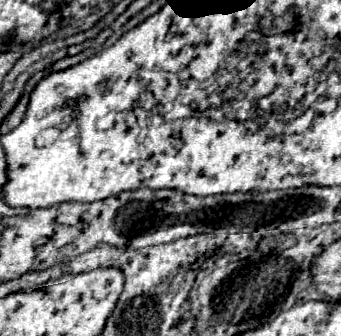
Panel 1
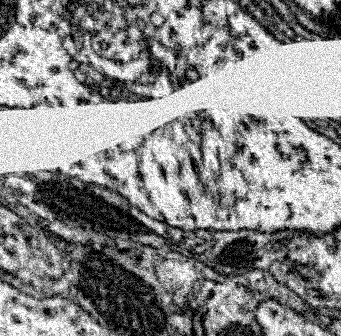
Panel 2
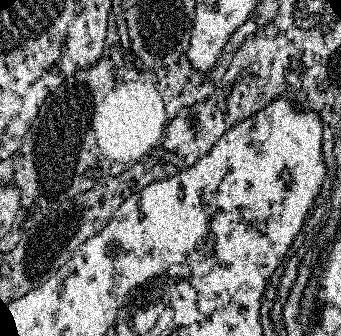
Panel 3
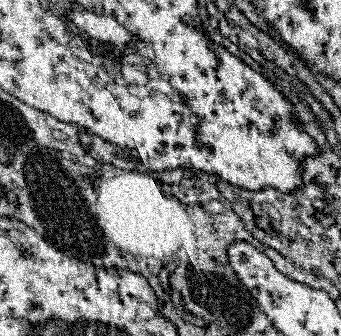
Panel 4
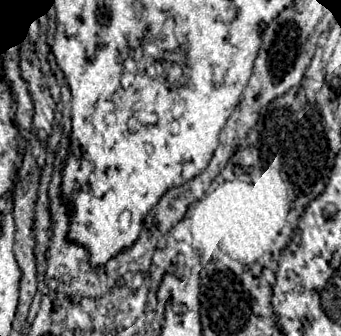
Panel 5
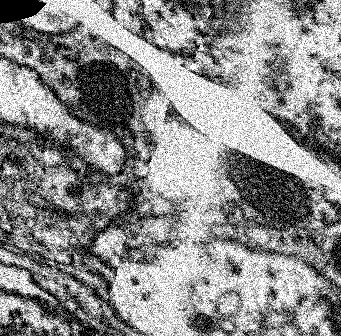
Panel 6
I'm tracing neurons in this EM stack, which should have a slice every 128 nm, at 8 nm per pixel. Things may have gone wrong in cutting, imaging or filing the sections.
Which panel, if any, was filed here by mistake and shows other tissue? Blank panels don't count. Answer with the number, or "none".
none

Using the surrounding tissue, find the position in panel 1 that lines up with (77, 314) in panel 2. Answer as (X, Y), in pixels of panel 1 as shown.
(302, 308)

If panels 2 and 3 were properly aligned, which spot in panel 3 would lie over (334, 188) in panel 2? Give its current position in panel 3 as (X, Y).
(304, 130)

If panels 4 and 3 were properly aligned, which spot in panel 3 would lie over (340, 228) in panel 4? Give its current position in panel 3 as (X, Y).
(306, 62)

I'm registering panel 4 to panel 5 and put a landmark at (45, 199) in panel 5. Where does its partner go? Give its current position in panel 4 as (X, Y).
(280, 93)

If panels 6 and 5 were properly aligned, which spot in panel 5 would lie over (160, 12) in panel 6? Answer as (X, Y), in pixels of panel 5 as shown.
(294, 301)

